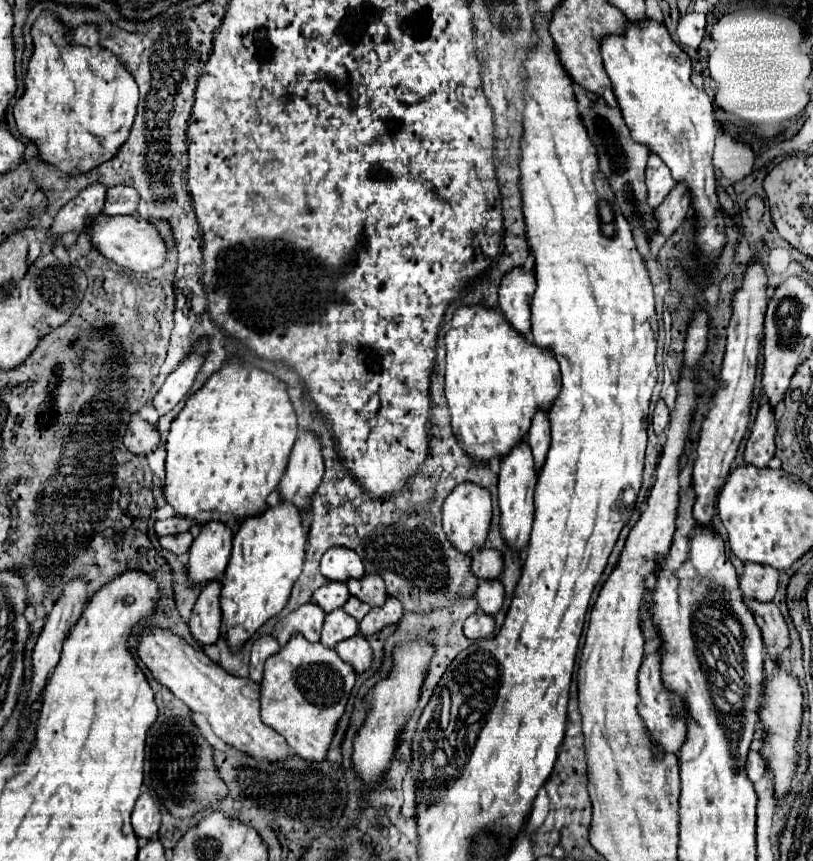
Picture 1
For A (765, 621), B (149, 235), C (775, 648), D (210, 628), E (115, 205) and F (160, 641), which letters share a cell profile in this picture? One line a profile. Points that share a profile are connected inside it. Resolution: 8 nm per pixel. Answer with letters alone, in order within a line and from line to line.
A C
B
D
E
F

